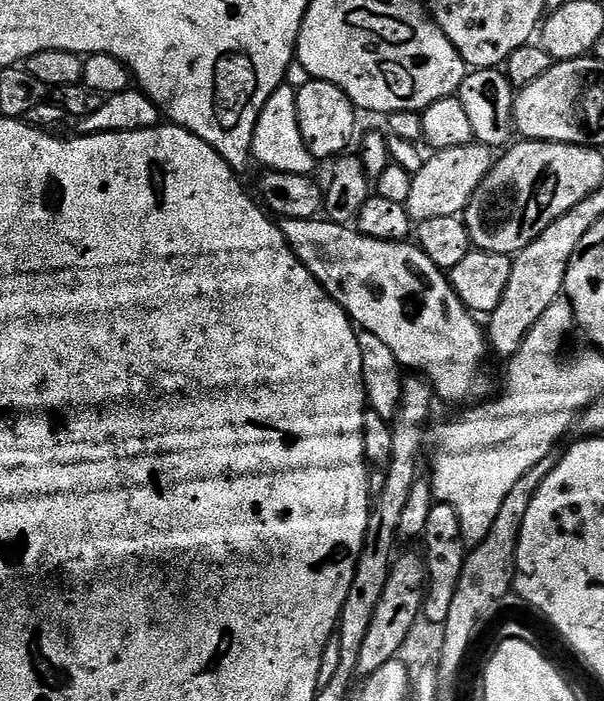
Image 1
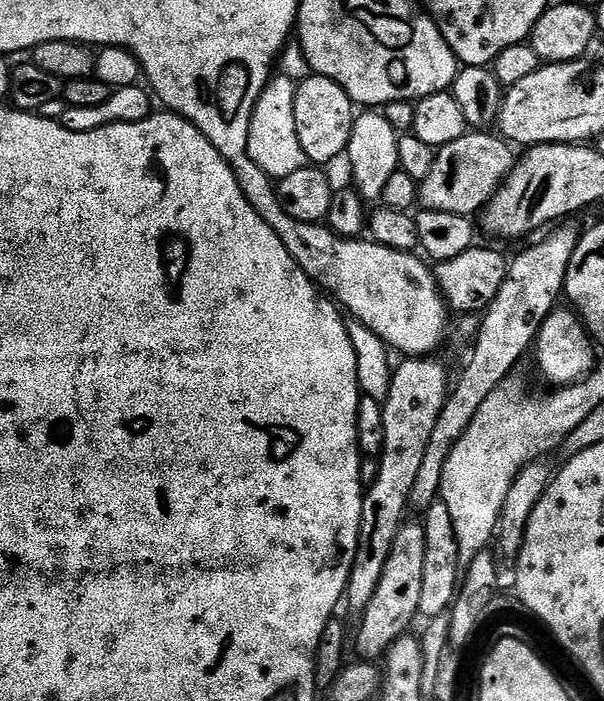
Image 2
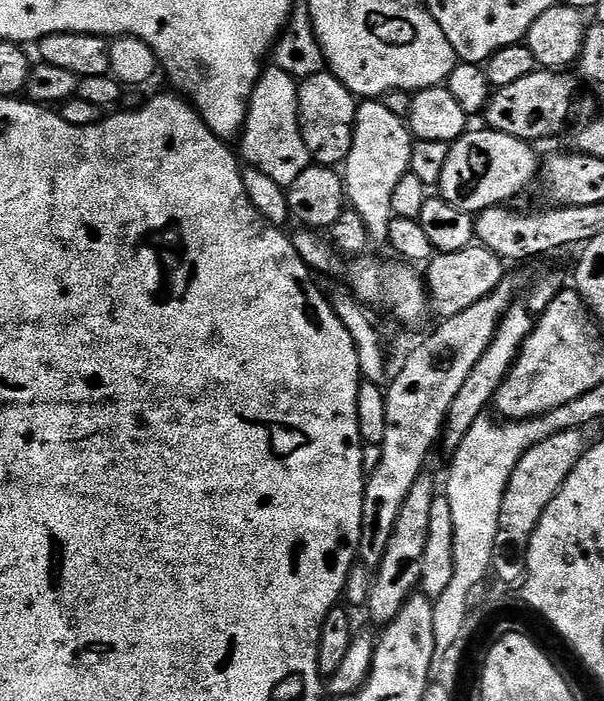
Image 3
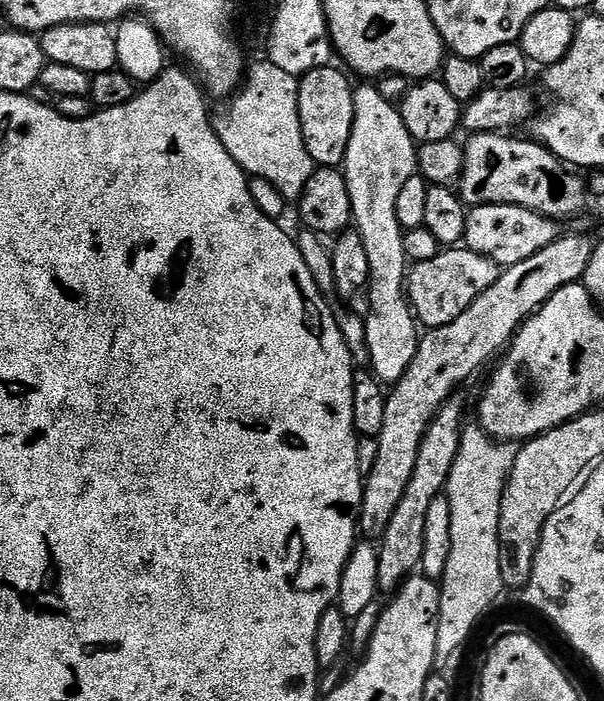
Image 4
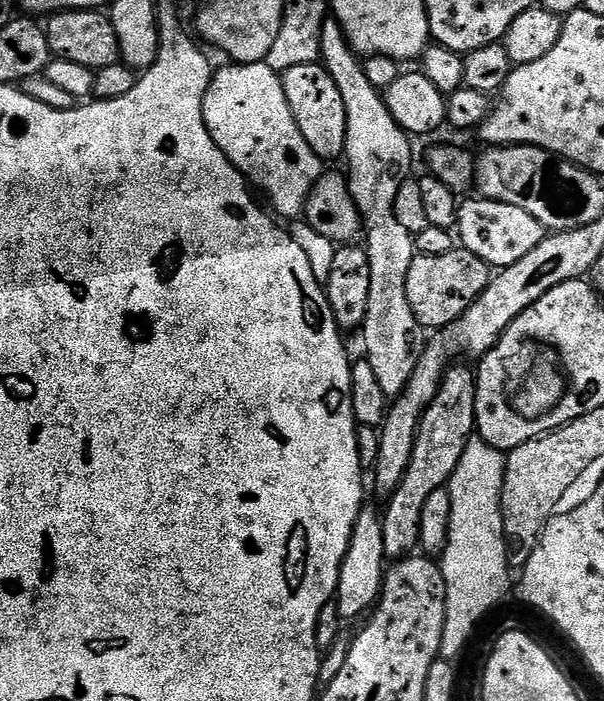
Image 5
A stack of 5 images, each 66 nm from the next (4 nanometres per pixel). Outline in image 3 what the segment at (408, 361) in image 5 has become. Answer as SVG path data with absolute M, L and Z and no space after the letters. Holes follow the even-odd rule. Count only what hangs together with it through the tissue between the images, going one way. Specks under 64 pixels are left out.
M368 98L357 105L348 155L342 162L345 199L366 224L369 241L385 245L393 217L394 189L412 169L416 140L407 121L390 112L383 101Z

